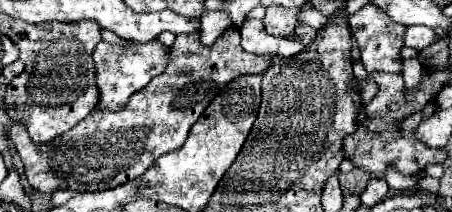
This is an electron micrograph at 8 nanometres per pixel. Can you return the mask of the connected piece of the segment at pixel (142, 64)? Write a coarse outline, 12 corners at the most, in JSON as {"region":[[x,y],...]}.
{"region":[[100,42],[100,110],[122,108],[168,66],[168,46]]}

